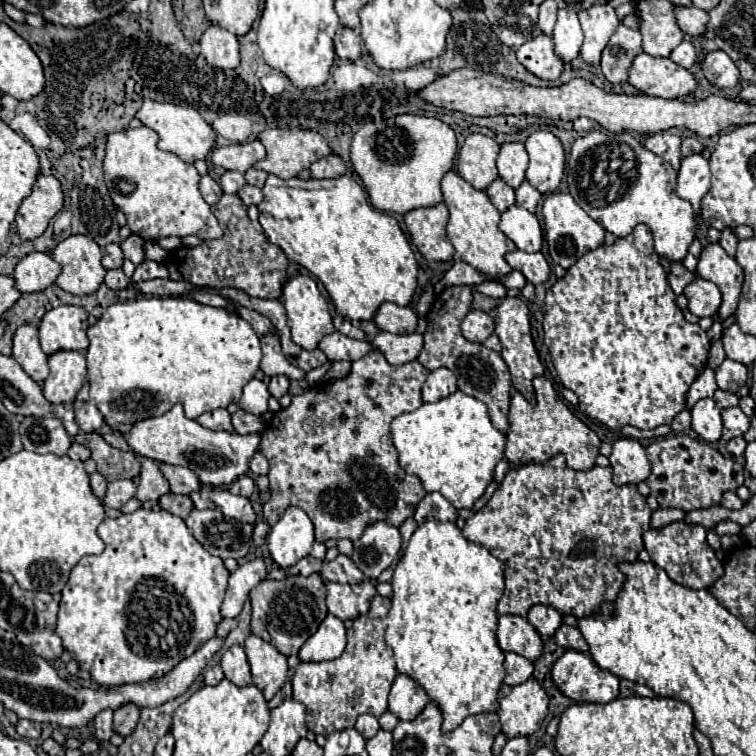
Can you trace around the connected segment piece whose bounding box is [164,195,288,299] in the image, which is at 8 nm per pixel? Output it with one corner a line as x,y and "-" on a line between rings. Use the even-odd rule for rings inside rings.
222,195
222,199
212,207
212,211
224,231
222,239
204,241
194,249
180,247
176,251
170,251
164,259
164,265
170,271
170,279
184,279
196,287
236,287
246,291
250,297
280,299
288,267
288,257
284,255
284,251
278,245
266,241
262,227
250,221
246,213
248,207
238,195

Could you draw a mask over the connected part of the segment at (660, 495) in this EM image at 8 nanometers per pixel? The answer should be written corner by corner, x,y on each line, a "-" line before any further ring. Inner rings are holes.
672,435
662,441
654,441
646,451
652,463
652,473
646,483
660,507
682,509
684,513
692,509
708,509
720,505
724,491
734,491
744,483
742,465
738,465
732,457
720,455
708,443
688,435

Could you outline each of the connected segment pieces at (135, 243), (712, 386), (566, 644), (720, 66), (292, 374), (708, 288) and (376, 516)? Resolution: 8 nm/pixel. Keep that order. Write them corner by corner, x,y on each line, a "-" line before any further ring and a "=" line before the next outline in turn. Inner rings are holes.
132,233
124,243
120,243
124,257
130,259
134,265
140,265
146,257
144,257
144,239
138,237
136,233
=
706,367
704,373
700,373
700,375
696,377
696,381
692,383
692,387
690,387
690,391
688,391
688,397
686,397
686,407
688,407
688,411
694,407
694,403
696,403
698,399
712,397
716,389
718,389
718,385
716,385
716,379
714,379
714,371
712,371
710,367
=
560,625
556,629
556,633
552,635
552,641
564,649
576,649
576,651
582,651
582,653
588,653
588,643
584,641
584,637
580,635
580,631
576,627
570,627
570,625
=
712,51
702,63
704,77
716,87
736,87
740,81
740,71
734,61
724,51
=
264,335
260,339
262,343
262,363
260,369
268,375
268,377
276,377
276,375
286,375
288,379
304,379
304,371
290,365
288,359
282,353
280,347
280,339
276,335
=
694,279
686,289
684,295
688,299
688,309
696,315
696,317
714,317
720,303
722,303
722,295
720,289
706,279
=
372,351
354,361
346,377
332,383
318,383
306,393
292,397
290,407
276,413
258,447
270,463
268,479
272,497
264,505
264,519
274,525
290,505
300,507
314,523
316,541
326,543
328,539
342,537
356,541
374,521
386,521
388,525
400,527
408,517
412,517
426,491
418,477
404,473
398,465
398,451
390,437
390,423
394,417
414,411
424,403
420,389
426,375
428,369
418,361
394,367
382,353

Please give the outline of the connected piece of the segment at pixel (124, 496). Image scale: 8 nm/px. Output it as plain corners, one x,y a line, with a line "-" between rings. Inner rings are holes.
118,479
108,483
108,491
106,491
106,499
104,503
112,509
120,509
130,497
134,497
136,493
136,483
130,479

